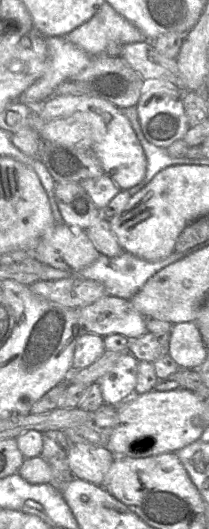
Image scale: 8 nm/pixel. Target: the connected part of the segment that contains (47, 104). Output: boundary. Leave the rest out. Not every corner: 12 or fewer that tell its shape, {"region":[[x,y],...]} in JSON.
{"region":[[53,95],[46,121],[81,112],[105,174],[122,191],[138,185],[147,160],[129,119],[104,99]]}

